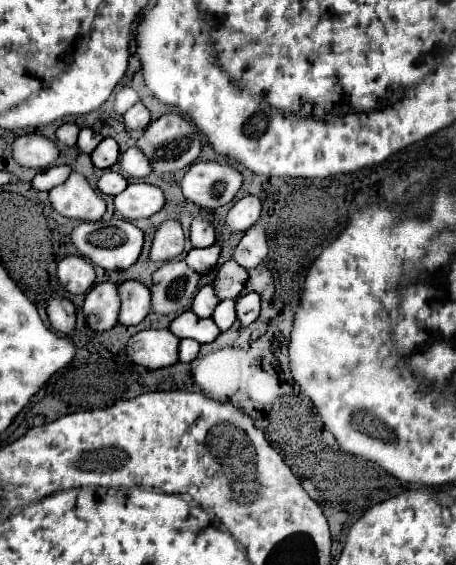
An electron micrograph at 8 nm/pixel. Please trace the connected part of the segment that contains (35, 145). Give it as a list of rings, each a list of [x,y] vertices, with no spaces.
[[[38,133],[18,137],[12,145],[12,153],[20,165],[34,167],[34,169],[52,165],[60,155],[56,143]]]

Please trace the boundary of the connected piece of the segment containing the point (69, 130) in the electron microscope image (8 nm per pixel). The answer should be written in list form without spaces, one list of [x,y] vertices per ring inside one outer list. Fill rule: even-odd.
[[[64,123],[64,125],[56,131],[56,137],[58,137],[64,145],[76,145],[78,133],[80,133],[80,127],[78,127],[76,123]]]

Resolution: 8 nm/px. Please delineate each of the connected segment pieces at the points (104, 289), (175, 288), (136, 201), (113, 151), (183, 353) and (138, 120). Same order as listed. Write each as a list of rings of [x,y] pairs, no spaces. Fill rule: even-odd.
[[[108,279],[94,285],[86,293],[84,315],[92,331],[108,331],[118,323],[118,313],[120,313],[118,287],[120,283]]]
[[[184,259],[166,261],[160,269],[156,269],[152,279],[152,311],[168,315],[190,309],[192,299],[198,291],[200,275],[192,271],[184,263]]]
[[[130,183],[124,193],[114,197],[116,211],[128,219],[144,219],[158,213],[166,203],[166,197],[160,187],[148,183]]]
[[[108,137],[108,139],[104,139],[104,141],[96,147],[96,151],[94,151],[90,157],[92,157],[92,163],[94,163],[98,169],[108,169],[108,167],[112,167],[112,165],[118,161],[118,157],[120,157],[118,143]]]
[[[182,339],[182,341],[180,341],[180,351],[178,351],[178,355],[180,355],[180,361],[182,361],[182,363],[194,361],[194,359],[198,357],[198,351],[200,351],[200,345],[198,345],[196,341],[192,341],[192,339]]]
[[[136,103],[124,113],[124,123],[128,129],[146,129],[150,123],[150,111],[142,103]]]

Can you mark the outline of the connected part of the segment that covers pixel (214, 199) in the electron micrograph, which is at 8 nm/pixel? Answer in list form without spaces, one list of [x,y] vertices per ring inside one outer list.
[[[196,161],[190,165],[180,187],[188,201],[216,209],[236,197],[242,187],[242,175],[228,163]]]

